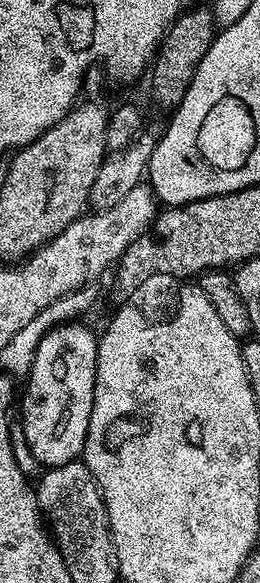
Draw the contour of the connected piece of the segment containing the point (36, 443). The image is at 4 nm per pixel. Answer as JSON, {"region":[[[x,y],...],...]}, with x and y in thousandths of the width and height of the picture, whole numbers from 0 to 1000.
{"region":[[[246,554],[188,566],[142,595],[119,635],[96,642],[104,669],[85,669],[65,715],[88,720],[81,746],[112,774],[165,801],[292,789],[327,767],[358,705],[381,588],[369,566],[304,556],[319,554]]]}

